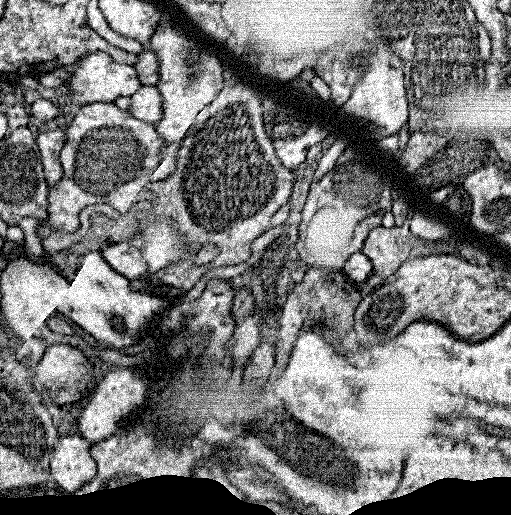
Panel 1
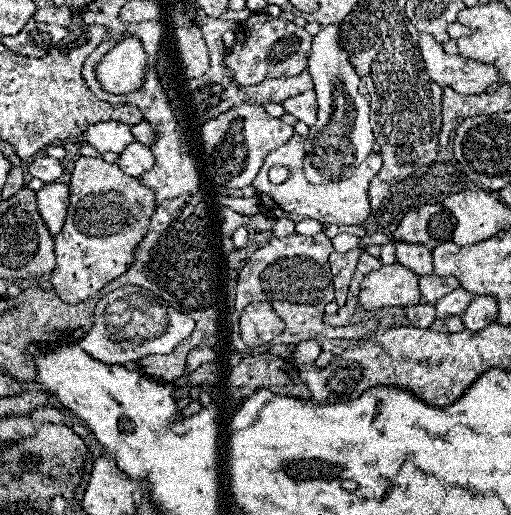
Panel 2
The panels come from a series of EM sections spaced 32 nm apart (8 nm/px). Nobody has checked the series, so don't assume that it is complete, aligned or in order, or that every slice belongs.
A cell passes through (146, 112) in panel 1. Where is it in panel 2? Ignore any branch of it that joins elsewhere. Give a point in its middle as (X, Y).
(137, 159)

